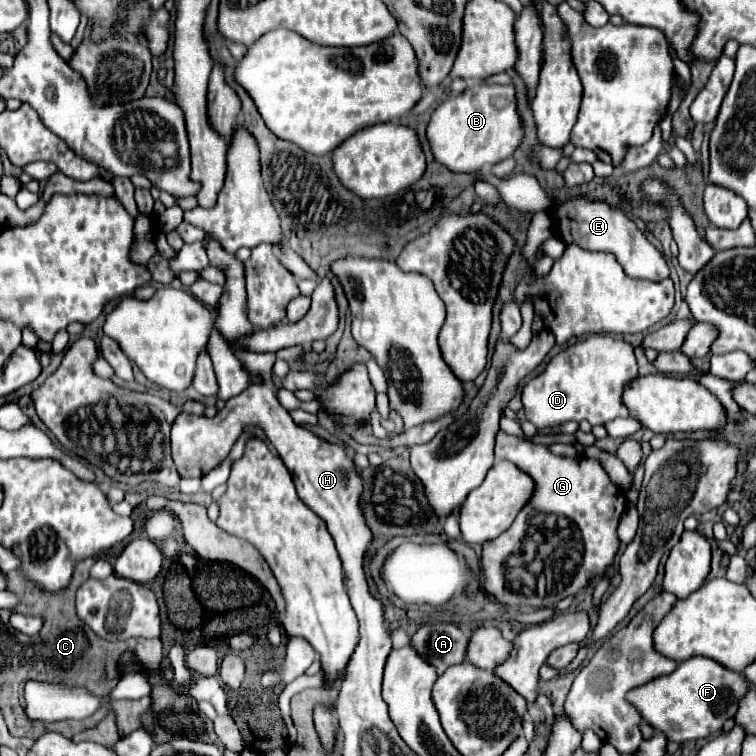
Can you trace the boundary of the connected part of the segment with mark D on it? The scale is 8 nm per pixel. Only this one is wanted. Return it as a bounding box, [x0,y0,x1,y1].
[522,335,638,429]

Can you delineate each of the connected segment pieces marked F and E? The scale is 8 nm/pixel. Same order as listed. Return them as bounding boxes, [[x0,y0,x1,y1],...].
[[628,657,750,741],[554,197,670,281]]

